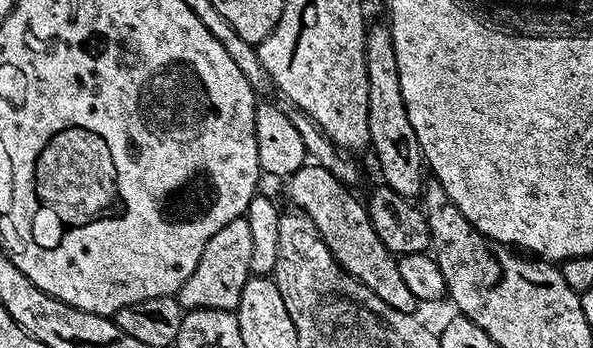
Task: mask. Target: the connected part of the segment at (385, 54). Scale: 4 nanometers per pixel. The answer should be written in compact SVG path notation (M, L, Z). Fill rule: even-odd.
M371 22L366 28L366 68L370 78L368 97L368 129L370 147L382 170L381 182L408 200L421 196L426 181L425 160L422 158L416 129L408 121L406 106L400 93L400 77L396 65L396 49L389 22Z

